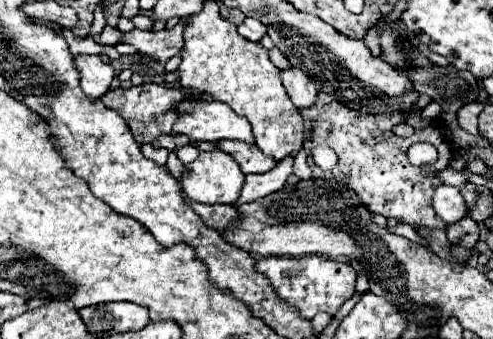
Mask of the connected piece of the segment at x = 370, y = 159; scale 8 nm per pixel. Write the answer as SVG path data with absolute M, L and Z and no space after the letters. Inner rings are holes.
M324 93L318 95L318 101L312 109L300 109L300 113L304 117L304 149L308 153L308 165L314 177L340 181L346 187L352 187L372 213L392 217L398 223L408 223L412 227L418 227L418 231L446 229L446 223L442 223L442 219L438 219L438 215L432 211L432 193L434 187L440 185L440 179L432 177L426 167L414 167L406 159L408 147L412 143L424 141L432 143L438 149L440 161L450 161L452 145L440 137L442 131L436 121L418 117L418 111L408 111L408 115L406 111L398 111L400 115L358 113ZM408 121L416 121L416 133L410 139L396 137L392 133L392 127L396 123ZM318 145L328 145L336 151L338 163L334 169L324 171L314 163L312 149Z

